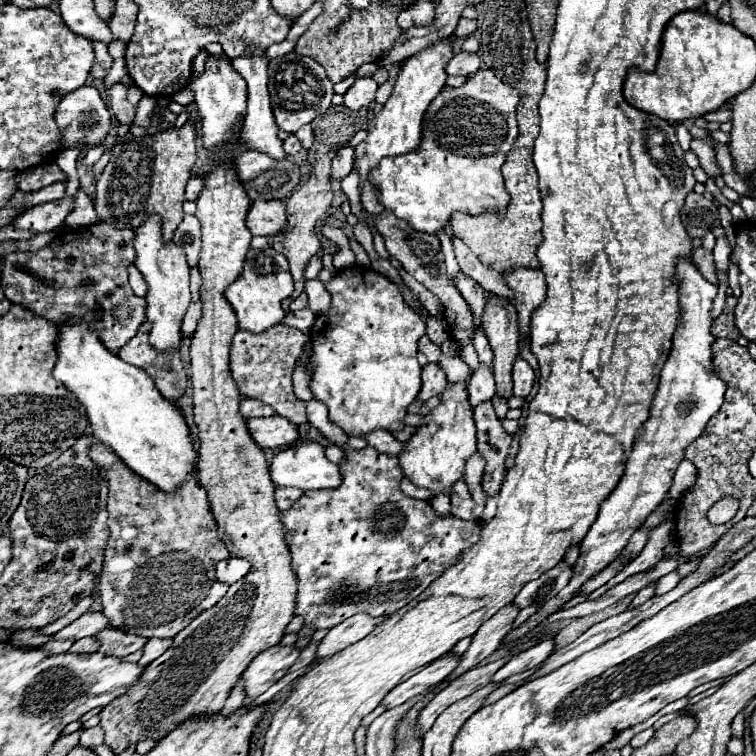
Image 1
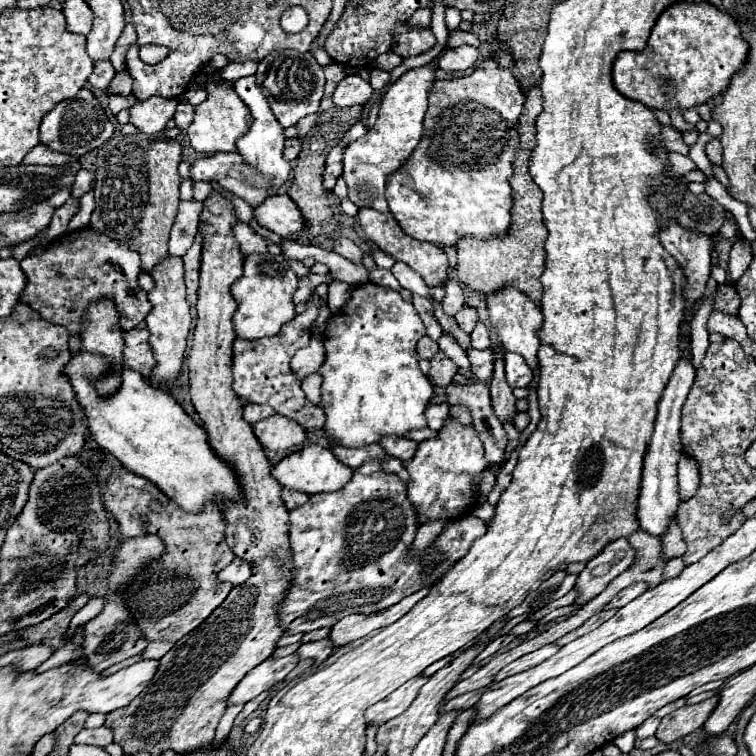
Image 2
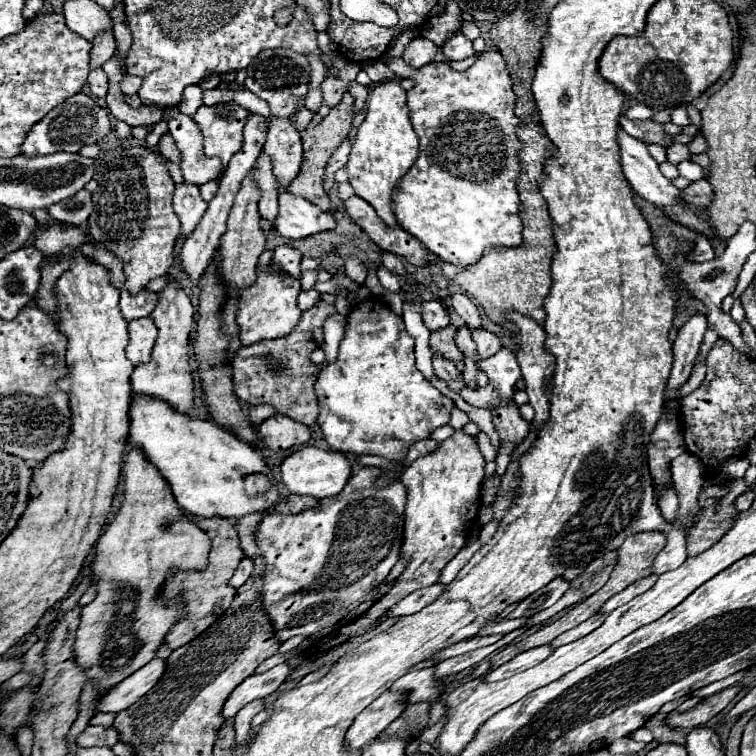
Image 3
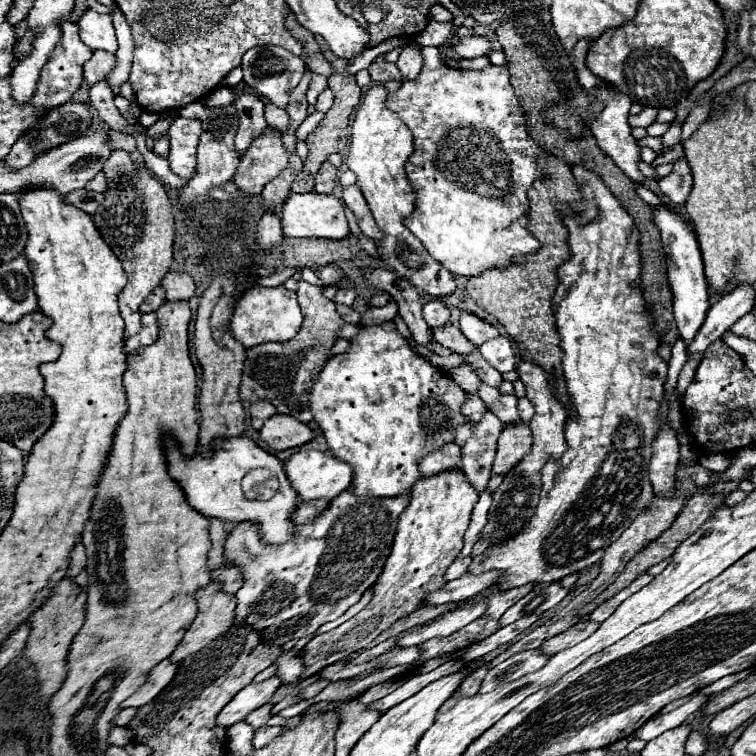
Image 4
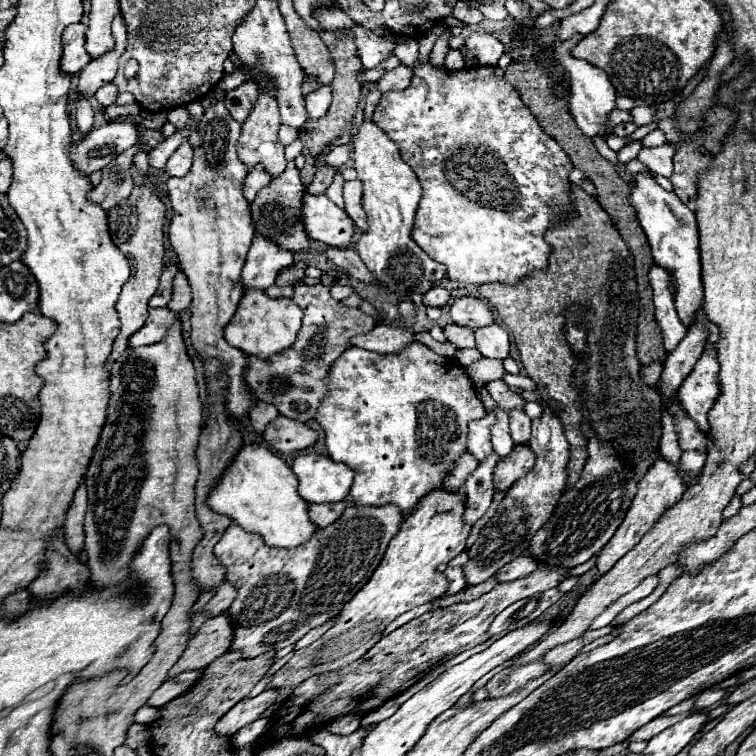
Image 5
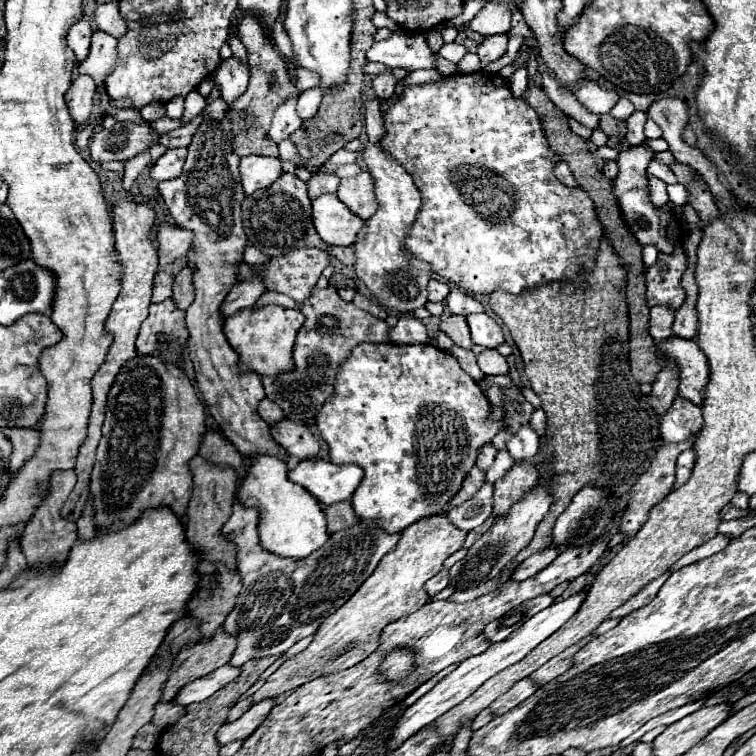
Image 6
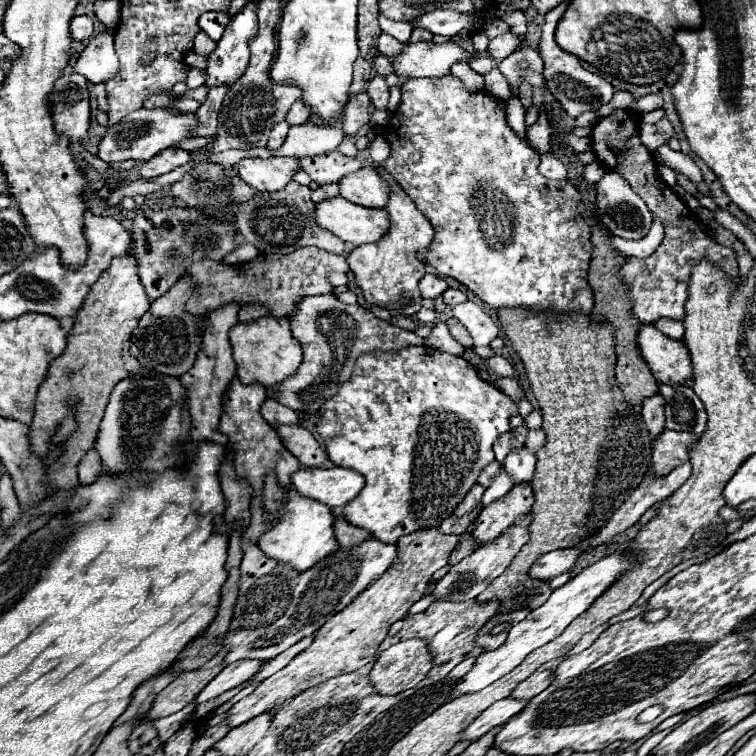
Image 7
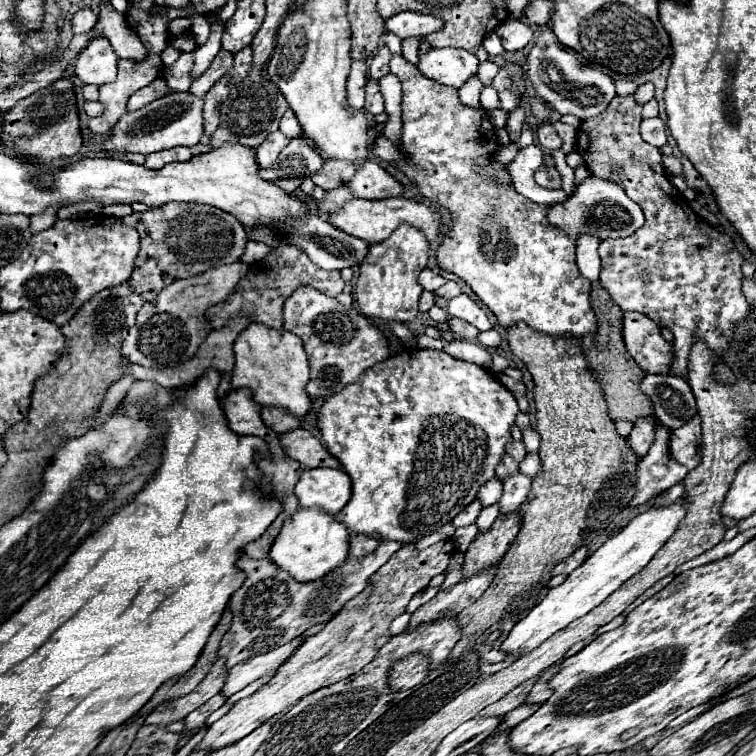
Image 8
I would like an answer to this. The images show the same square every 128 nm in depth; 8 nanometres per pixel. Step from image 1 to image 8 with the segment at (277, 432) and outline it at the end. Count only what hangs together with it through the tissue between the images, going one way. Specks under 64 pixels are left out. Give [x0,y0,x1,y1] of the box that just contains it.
[280,428,340,470]

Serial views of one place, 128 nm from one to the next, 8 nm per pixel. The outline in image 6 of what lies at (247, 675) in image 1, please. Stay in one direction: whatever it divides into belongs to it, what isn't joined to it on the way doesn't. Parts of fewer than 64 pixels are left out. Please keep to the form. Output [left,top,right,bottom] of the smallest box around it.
[216,698,274,746]

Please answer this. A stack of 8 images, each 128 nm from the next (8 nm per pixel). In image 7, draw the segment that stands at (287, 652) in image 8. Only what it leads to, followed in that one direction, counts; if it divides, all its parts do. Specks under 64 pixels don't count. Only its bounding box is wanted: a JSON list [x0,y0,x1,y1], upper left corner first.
[196,660,262,704]

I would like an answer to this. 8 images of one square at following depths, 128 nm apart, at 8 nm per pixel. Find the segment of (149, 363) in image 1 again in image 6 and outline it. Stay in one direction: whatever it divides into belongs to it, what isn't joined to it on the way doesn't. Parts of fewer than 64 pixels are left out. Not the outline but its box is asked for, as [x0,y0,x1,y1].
[136,298,188,364]

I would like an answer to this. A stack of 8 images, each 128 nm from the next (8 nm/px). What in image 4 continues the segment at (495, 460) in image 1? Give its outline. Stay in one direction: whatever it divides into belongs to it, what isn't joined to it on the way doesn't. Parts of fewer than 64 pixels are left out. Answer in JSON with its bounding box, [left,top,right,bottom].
[364,270,434,348]

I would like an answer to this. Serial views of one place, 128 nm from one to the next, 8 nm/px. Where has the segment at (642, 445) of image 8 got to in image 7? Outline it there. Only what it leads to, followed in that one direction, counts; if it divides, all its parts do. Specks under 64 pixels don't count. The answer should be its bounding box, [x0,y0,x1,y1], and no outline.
[642,392,664,438]

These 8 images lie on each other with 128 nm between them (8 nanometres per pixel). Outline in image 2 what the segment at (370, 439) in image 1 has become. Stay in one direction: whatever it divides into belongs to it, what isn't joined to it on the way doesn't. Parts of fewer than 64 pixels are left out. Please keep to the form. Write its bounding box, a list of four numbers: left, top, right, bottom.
[380,436,416,460]

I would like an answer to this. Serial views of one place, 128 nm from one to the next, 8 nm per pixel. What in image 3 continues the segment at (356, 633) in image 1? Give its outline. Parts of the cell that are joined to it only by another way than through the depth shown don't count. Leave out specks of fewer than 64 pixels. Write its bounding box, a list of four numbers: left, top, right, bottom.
[382,584,444,618]

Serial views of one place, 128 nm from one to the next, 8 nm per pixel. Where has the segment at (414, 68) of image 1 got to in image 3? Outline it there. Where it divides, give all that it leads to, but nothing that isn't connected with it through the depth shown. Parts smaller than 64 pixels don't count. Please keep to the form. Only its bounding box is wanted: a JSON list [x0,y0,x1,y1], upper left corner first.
[348,78,418,226]

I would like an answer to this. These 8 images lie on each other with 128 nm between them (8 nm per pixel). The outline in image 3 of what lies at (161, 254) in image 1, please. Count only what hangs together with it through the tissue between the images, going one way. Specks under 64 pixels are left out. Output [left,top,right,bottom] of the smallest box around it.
[132,280,194,414]

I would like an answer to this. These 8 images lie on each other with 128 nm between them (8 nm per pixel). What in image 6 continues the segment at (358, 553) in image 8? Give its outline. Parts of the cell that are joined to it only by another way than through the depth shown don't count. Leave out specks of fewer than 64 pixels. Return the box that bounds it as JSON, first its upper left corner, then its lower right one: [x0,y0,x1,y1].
[324,502,356,534]

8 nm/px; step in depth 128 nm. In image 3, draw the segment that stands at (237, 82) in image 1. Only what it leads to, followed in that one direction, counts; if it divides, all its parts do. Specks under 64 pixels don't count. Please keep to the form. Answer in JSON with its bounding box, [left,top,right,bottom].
[194,102,250,166]

